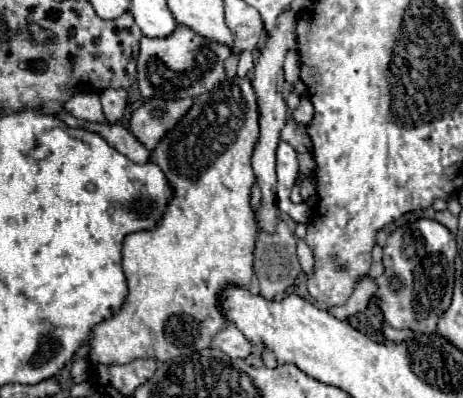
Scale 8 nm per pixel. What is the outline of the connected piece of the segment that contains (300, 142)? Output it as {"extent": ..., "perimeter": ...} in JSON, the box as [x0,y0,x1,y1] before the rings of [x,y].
{"extent":[280,119,312,153],"perimeter":[[[288,119],[282,133],[280,133],[280,139],[290,143],[298,153],[310,153],[312,151],[312,143],[308,139],[308,131],[304,125]]]}

